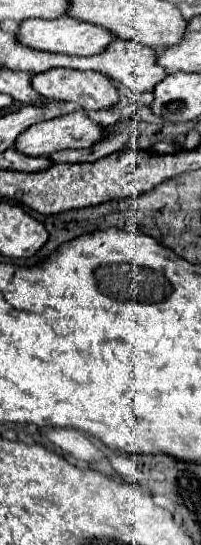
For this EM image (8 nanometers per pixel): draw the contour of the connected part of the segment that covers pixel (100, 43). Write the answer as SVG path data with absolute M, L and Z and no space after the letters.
M59 17L59 19L25 19L17 27L19 43L27 47L35 47L39 51L55 51L55 53L67 53L67 55L97 55L101 53L115 37L97 25L83 23L71 17Z

